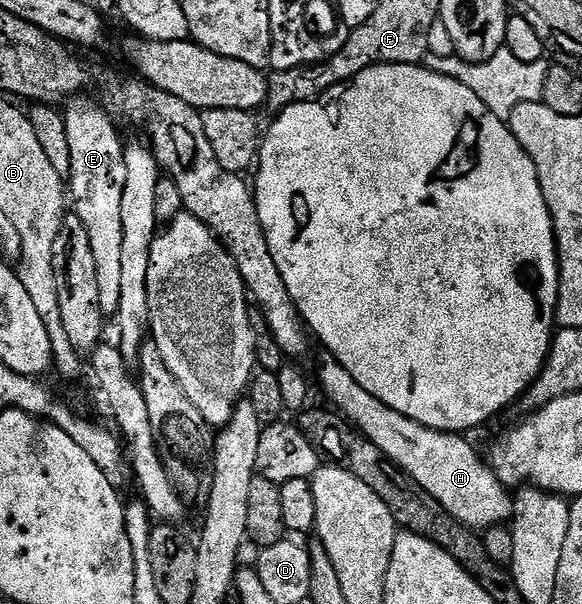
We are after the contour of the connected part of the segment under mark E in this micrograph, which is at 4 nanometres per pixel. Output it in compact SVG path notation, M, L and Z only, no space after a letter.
M72 99L63 110L66 123L66 139L70 139L70 171L66 174L66 189L70 194L70 205L74 216L82 219L82 227L90 235L90 251L94 251L94 268L98 271L98 303L102 303L105 318L118 314L118 303L122 299L122 191L126 187L125 142L120 142L117 122L107 109L92 101Z

